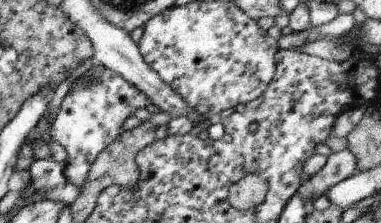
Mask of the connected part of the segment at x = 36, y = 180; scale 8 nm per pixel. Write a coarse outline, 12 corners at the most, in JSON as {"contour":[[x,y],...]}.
{"contour":[[36,159],[20,207],[41,200],[71,205],[78,187],[64,179],[67,161]]}

